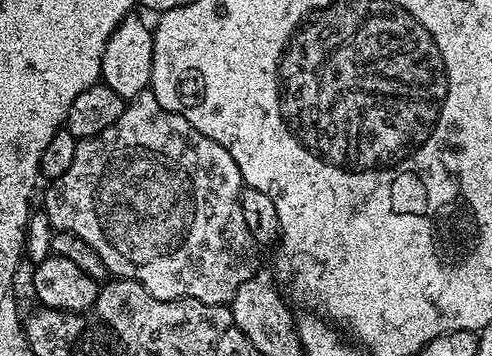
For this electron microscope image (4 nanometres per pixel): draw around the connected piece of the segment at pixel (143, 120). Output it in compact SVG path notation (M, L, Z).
M152 91L140 93L126 104L123 115L107 127L107 131L99 131L94 137L82 137L75 147L75 160L71 168L59 179L48 182L49 190L45 193L45 205L43 212L51 219L51 227L58 233L74 233L79 239L83 239L87 246L99 255L106 265L108 272L114 278L127 281L137 281L155 299L164 301L178 301L179 299L195 299L199 303L211 303L212 305L228 305L232 301L235 291L247 283L258 272L257 252L259 246L254 241L251 231L247 231L247 219L243 219L243 207L241 206L241 190L243 182L239 167L235 167L235 159L231 159L231 151L215 139L207 139L203 131L195 131L183 115L175 115L163 107L159 107L159 99L155 99Z

